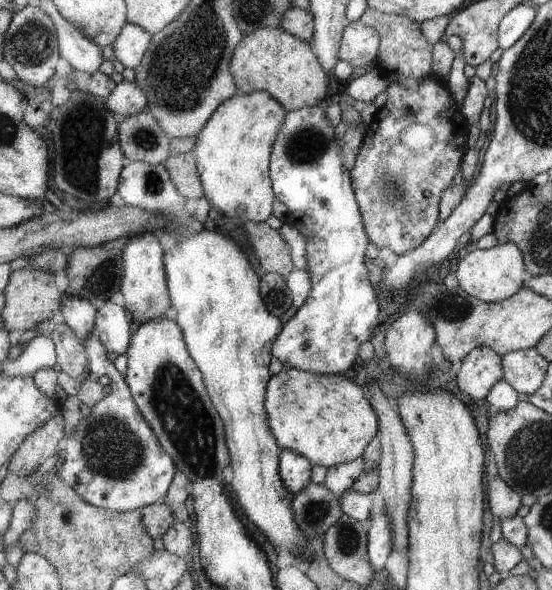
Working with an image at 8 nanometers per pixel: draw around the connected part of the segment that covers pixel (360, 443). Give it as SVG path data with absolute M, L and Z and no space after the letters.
M283 368L270 379L265 407L280 448L300 453L308 457L313 465L325 466L327 469L364 455L368 444L379 434L379 413L373 407L368 393L344 375L321 375Z

